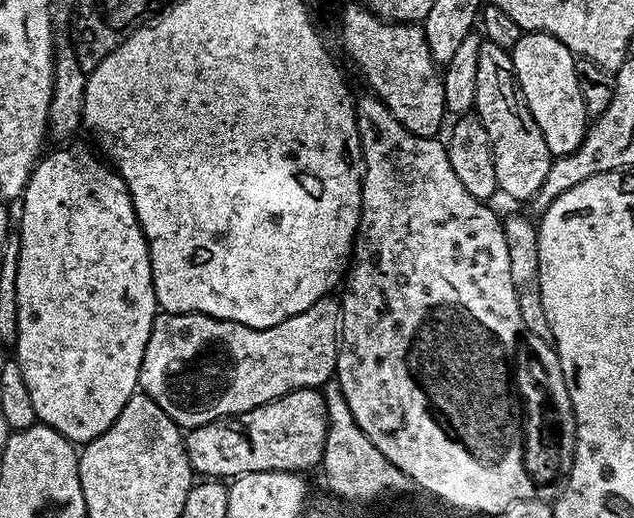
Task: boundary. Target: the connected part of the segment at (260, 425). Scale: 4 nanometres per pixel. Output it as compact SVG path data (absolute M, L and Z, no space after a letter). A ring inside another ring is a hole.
M318 389L294 390L269 404L261 404L249 412L230 414L227 418L218 418L204 426L194 427L185 438L187 458L196 475L206 476L211 480L234 480L249 472L273 472L274 470L307 472L310 466L318 467L323 461L327 423L324 395Z

